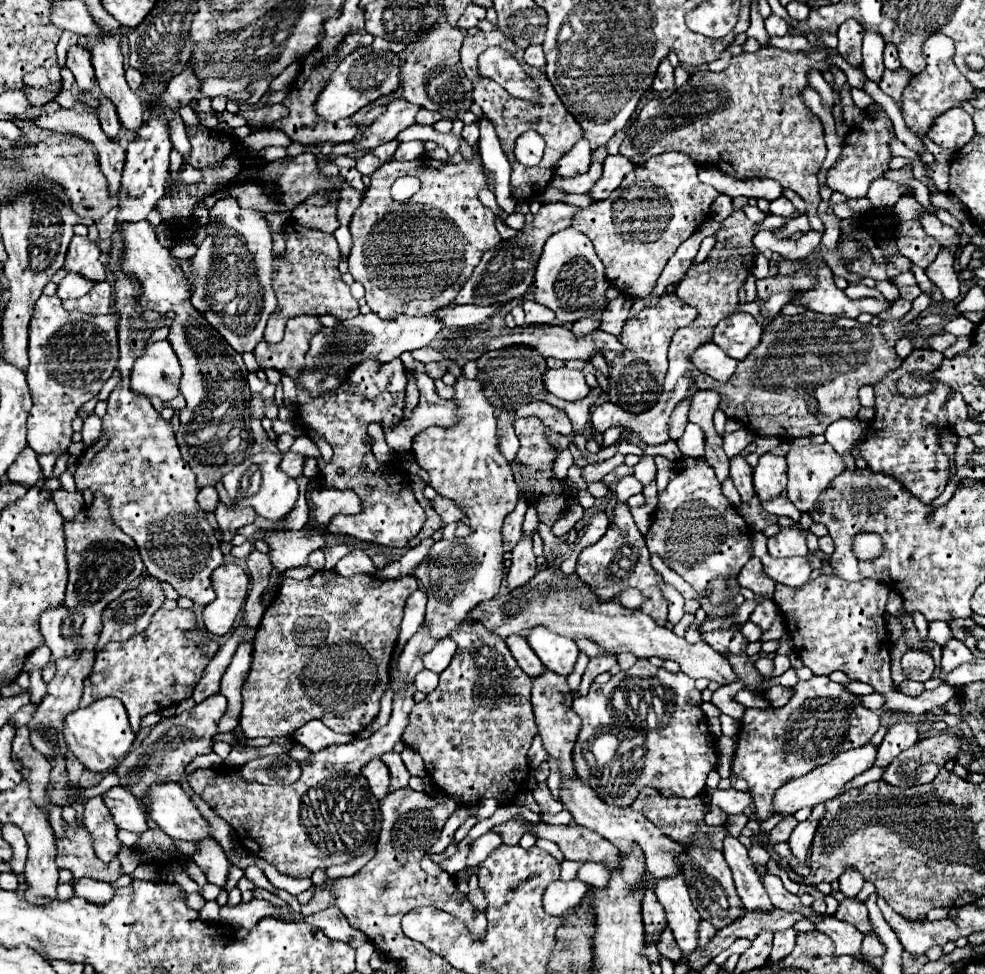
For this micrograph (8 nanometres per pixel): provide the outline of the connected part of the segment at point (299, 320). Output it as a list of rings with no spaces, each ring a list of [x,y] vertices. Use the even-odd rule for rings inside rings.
[[[312,315],[292,317],[286,325],[284,339],[280,343],[258,343],[254,349],[254,357],[260,367],[272,367],[282,375],[288,375],[296,381],[300,373],[300,365],[304,363],[304,355],[308,351],[312,335],[320,331],[320,323]]]

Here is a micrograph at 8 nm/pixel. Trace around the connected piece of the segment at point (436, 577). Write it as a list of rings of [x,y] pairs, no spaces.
[[[462,375],[454,383],[452,401],[458,407],[458,423],[452,427],[428,427],[412,441],[418,467],[430,475],[428,485],[432,485],[438,495],[452,499],[470,519],[468,537],[434,543],[426,559],[414,571],[428,595],[424,623],[430,627],[432,639],[448,637],[476,603],[498,595],[504,577],[502,523],[504,517],[514,511],[520,497],[510,463],[498,449],[494,407],[488,403],[480,379],[466,379]]]

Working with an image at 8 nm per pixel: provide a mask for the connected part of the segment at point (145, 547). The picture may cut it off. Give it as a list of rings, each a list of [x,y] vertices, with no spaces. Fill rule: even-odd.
[[[114,239],[110,245],[108,267],[116,281],[114,313],[120,317],[118,371],[122,379],[110,393],[108,413],[102,419],[102,437],[80,455],[74,479],[78,491],[102,491],[110,499],[114,523],[136,541],[150,575],[170,583],[182,597],[206,607],[216,597],[210,575],[222,565],[222,551],[206,513],[202,513],[196,503],[196,495],[200,491],[196,485],[196,475],[184,463],[178,451],[172,425],[162,419],[148,397],[136,395],[130,387],[132,363],[144,353],[154,329],[142,319],[144,307],[140,307],[136,299],[136,295],[140,295],[140,283],[136,283],[136,279],[132,279],[132,275],[120,267],[122,253],[124,247],[120,247],[120,239]]]

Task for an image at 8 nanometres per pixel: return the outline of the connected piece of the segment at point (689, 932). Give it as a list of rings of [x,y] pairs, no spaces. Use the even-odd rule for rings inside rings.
[[[644,875],[652,885],[658,901],[662,903],[668,915],[668,927],[674,933],[674,939],[682,953],[690,953],[698,947],[698,925],[700,913],[694,909],[688,887],[682,875],[668,877],[668,879],[654,879],[652,875]]]

